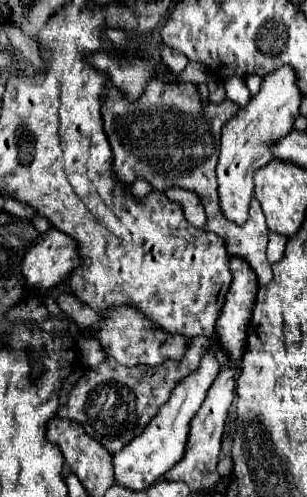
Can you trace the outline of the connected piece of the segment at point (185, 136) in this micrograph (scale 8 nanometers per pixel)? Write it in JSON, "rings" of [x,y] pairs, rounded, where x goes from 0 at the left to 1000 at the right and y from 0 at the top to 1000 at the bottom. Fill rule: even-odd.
{"rings":[[[495,155],[469,179],[469,187],[456,191],[450,203],[417,203],[404,195],[404,187],[391,179],[358,179],[345,199],[332,203],[332,235],[339,235],[339,268],[358,284],[365,296],[365,316],[371,316],[371,348],[378,356],[391,356],[397,368],[436,368],[443,360],[469,360],[476,368],[495,372],[502,384],[534,388],[554,376],[593,376],[612,380],[625,388],[638,388],[664,412],[671,425],[671,453],[658,457],[664,465],[691,465],[704,473],[717,473],[736,485],[736,497],[749,505],[749,513],[782,513],[801,517],[808,529],[821,529],[821,541],[840,553],[840,569],[853,573],[860,565],[886,561],[886,541],[879,529],[866,525],[866,493],[873,493],[873,453],[860,441],[860,429],[847,421],[847,408],[834,400],[821,400],[814,408],[814,437],[795,453],[769,453],[749,449],[723,429],[717,429],[717,412],[710,412],[710,392],[704,392],[704,324],[710,324],[710,288],[717,288],[717,260],[730,256],[730,247],[743,239],[762,235],[762,227],[775,223],[775,211],[756,207],[749,199],[730,199],[723,207],[658,207],[651,199],[651,183],[632,167],[541,167],[515,155]]]}

